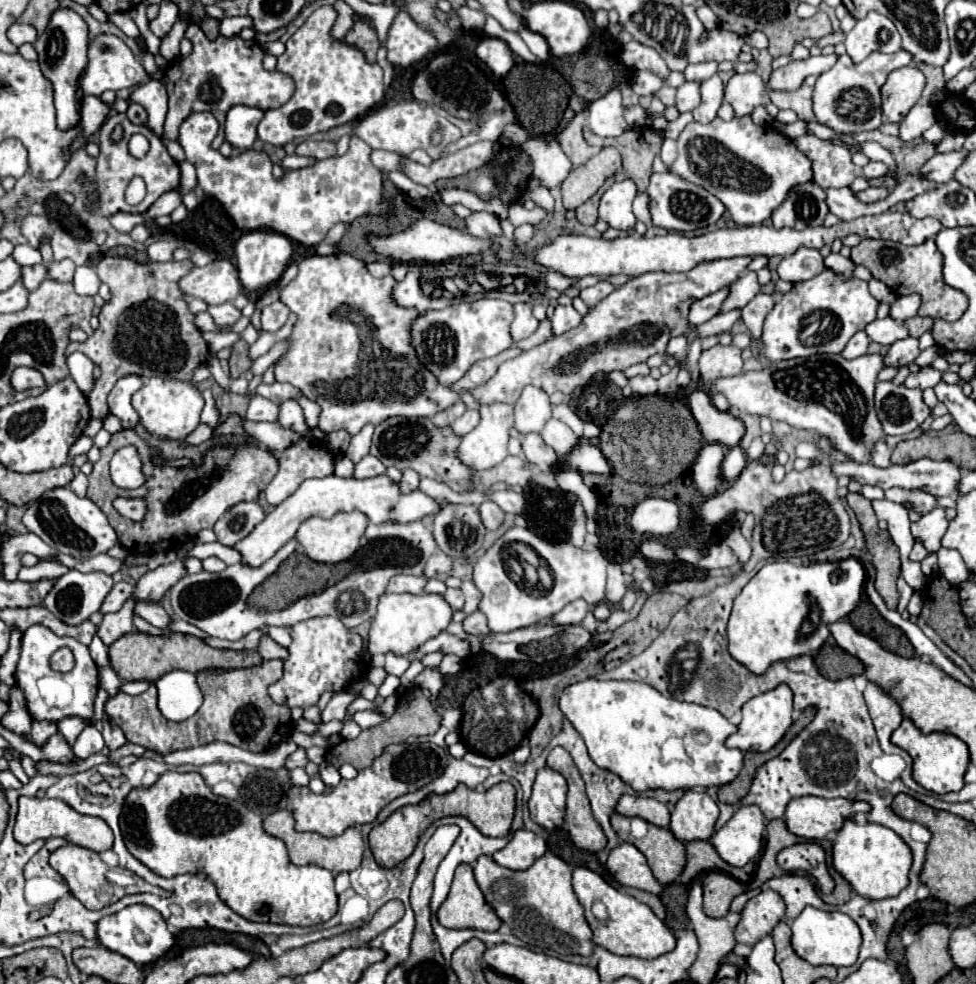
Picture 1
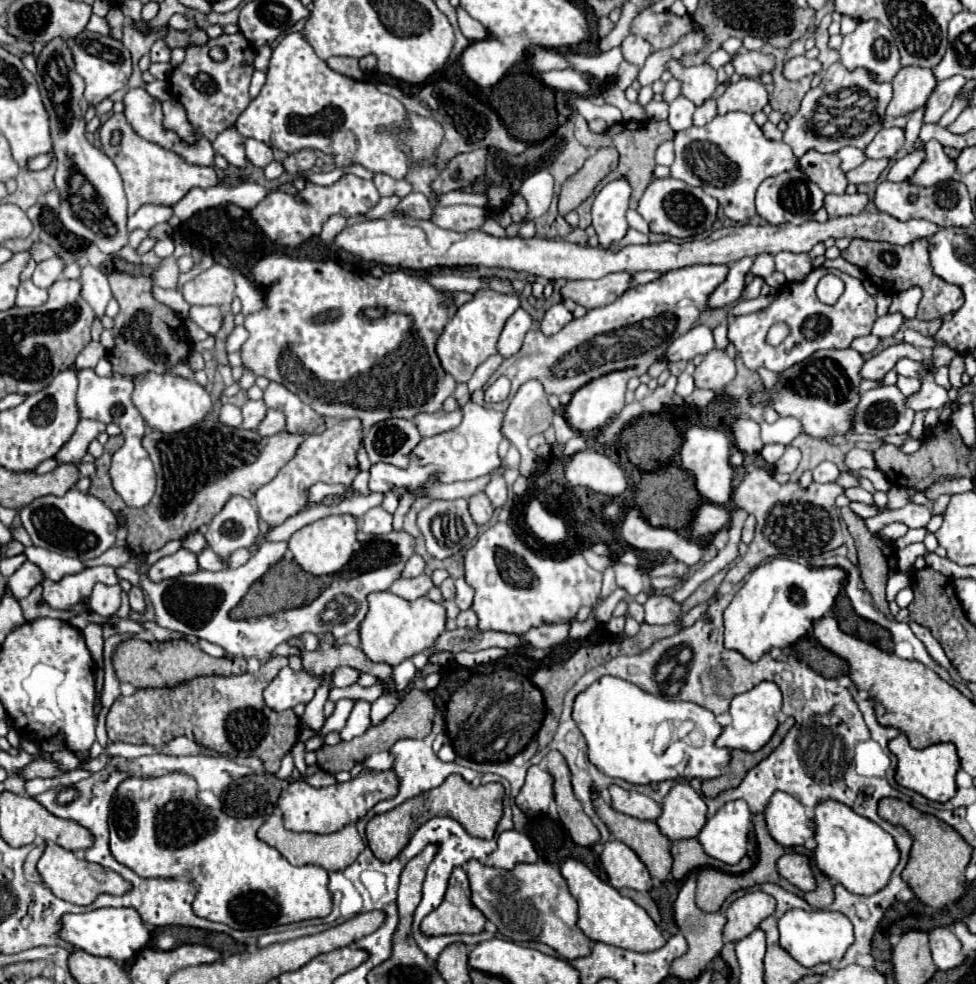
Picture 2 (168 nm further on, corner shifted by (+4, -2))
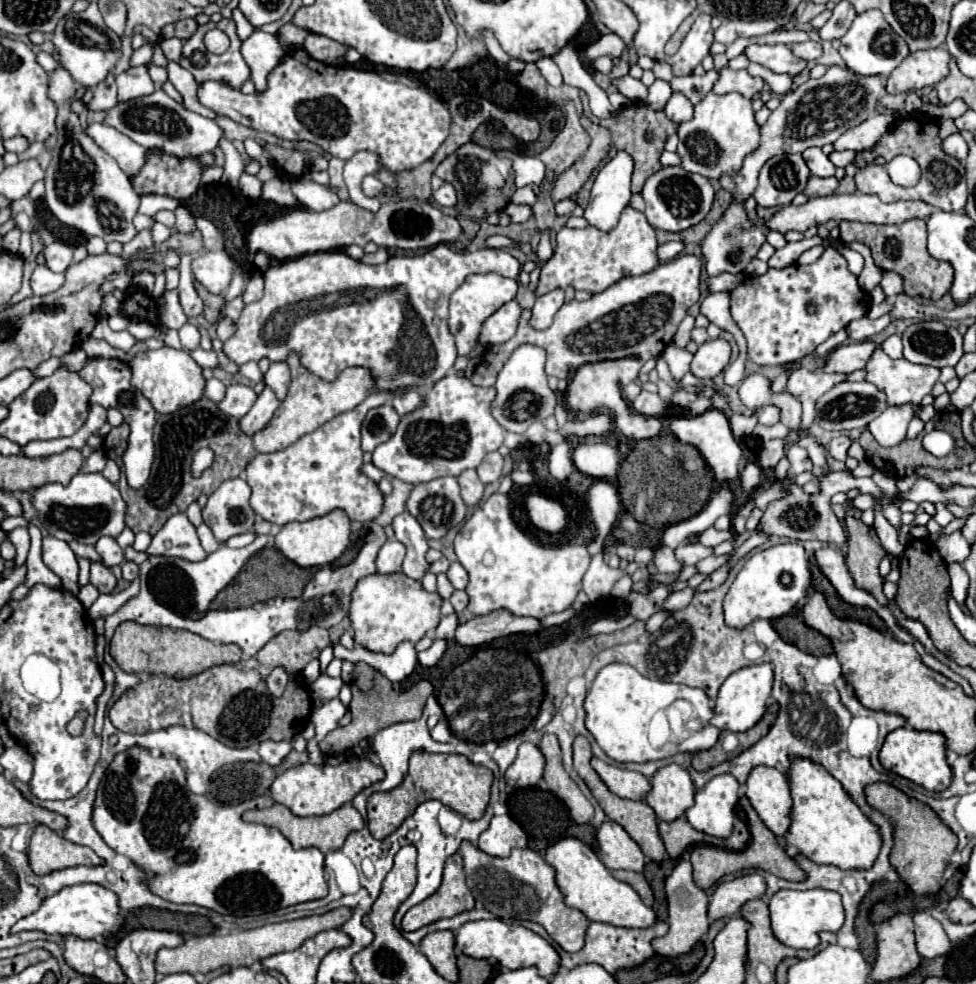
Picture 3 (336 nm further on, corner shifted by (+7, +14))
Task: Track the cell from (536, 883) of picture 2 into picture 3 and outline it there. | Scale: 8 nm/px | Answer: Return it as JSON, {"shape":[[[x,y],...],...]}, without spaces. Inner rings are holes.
{"shape":[[[464,840],[458,848],[464,860],[464,872],[472,896],[504,922],[532,920],[546,928],[548,936],[566,952],[578,952],[584,946],[584,932],[590,920],[576,908],[564,904],[564,896],[554,880],[554,868],[530,848],[514,848],[508,858],[494,858]]]}

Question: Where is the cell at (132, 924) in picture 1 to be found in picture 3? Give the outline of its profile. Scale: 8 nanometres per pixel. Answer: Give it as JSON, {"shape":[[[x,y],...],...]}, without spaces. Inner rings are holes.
{"shape":[[[74,884],[64,886],[54,896],[48,896],[42,900],[40,908],[26,918],[18,920],[10,934],[18,934],[22,930],[40,930],[46,934],[60,934],[60,936],[78,936],[78,938],[98,938],[116,932],[122,926],[120,908],[116,908],[116,894],[108,892],[108,888],[100,888],[98,884]]]}

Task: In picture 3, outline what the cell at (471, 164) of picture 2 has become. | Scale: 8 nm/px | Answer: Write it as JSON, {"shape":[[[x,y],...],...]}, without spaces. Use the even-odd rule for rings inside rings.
{"shape":[[[468,142],[464,146],[460,146],[452,156],[448,156],[434,172],[438,178],[442,178],[444,182],[452,184],[456,194],[458,194],[458,204],[454,206],[454,210],[458,212],[458,222],[462,226],[462,232],[468,240],[472,240],[478,230],[480,230],[480,222],[486,220],[492,212],[500,212],[506,208],[506,204],[510,202],[516,186],[514,186],[514,170],[512,166],[504,166],[500,162],[500,158],[488,150],[482,148],[474,142]]]}

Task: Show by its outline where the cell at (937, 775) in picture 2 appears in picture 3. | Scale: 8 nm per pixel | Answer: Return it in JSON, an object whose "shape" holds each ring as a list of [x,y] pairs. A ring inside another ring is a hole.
{"shape":[[[910,726],[896,728],[896,732],[890,732],[882,744],[882,750],[878,754],[880,764],[886,770],[892,770],[894,774],[912,780],[914,784],[930,790],[930,792],[942,792],[950,786],[952,770],[946,762],[946,744],[944,736],[936,732],[918,732]]]}

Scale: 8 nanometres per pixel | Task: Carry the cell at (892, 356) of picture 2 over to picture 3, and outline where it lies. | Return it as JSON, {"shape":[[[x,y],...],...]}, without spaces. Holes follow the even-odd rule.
{"shape":[[[854,342],[850,346],[838,346],[826,358],[826,364],[822,366],[822,372],[848,374],[848,372],[860,370],[868,362],[868,356],[872,356],[872,348],[876,348],[876,346],[878,344],[874,344],[874,342]]]}

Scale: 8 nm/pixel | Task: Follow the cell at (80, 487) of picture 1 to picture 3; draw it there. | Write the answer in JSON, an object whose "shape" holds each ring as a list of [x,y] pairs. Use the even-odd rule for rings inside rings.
{"shape":[[[92,452],[86,458],[86,462],[82,466],[82,472],[102,472],[104,464],[106,464],[106,454],[104,452]]]}

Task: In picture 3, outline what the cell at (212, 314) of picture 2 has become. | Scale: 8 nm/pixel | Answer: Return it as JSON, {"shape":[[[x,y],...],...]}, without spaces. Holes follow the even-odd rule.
{"shape":[[[182,256],[180,260],[180,286],[178,286],[178,298],[182,304],[182,310],[188,318],[194,318],[198,314],[202,314],[202,300],[198,296],[198,292],[194,290],[194,278],[192,278],[192,270],[190,270],[190,262],[192,256]]]}

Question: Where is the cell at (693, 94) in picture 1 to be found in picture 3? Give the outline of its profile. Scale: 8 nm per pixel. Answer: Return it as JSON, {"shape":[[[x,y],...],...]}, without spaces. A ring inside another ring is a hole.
{"shape":[[[672,94],[672,98],[668,100],[666,108],[664,108],[666,116],[676,122],[676,124],[682,124],[682,122],[688,122],[692,120],[694,116],[694,104],[684,96],[684,94]]]}

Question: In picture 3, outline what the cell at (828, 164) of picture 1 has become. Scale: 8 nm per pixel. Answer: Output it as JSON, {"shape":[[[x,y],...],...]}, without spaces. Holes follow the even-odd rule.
{"shape":[[[806,148],[802,152],[802,158],[808,164],[812,176],[828,178],[828,176],[834,176],[834,172],[836,172],[836,166],[828,160],[828,156],[820,148]]]}

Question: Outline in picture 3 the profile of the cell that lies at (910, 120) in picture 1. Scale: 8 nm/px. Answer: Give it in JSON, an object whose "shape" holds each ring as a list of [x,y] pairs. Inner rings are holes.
{"shape":[[[872,116],[866,122],[846,130],[832,146],[834,150],[864,150],[876,144],[876,140],[888,132],[888,128],[894,124],[894,120],[884,120],[884,116]]]}

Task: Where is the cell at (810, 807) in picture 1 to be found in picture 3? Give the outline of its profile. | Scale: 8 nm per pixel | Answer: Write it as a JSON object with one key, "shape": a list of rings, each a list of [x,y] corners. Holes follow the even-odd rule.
{"shape":[[[756,766],[746,780],[746,796],[760,820],[776,836],[784,836],[790,824],[790,788],[786,776],[770,766]]]}

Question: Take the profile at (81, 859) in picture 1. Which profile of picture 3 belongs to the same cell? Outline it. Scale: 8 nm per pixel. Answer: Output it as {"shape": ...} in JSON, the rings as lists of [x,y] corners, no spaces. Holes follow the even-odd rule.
{"shape":[[[42,824],[36,826],[30,838],[28,860],[34,874],[48,874],[76,864],[104,864],[104,860],[100,860],[100,856],[92,848],[72,844],[62,834]]]}

